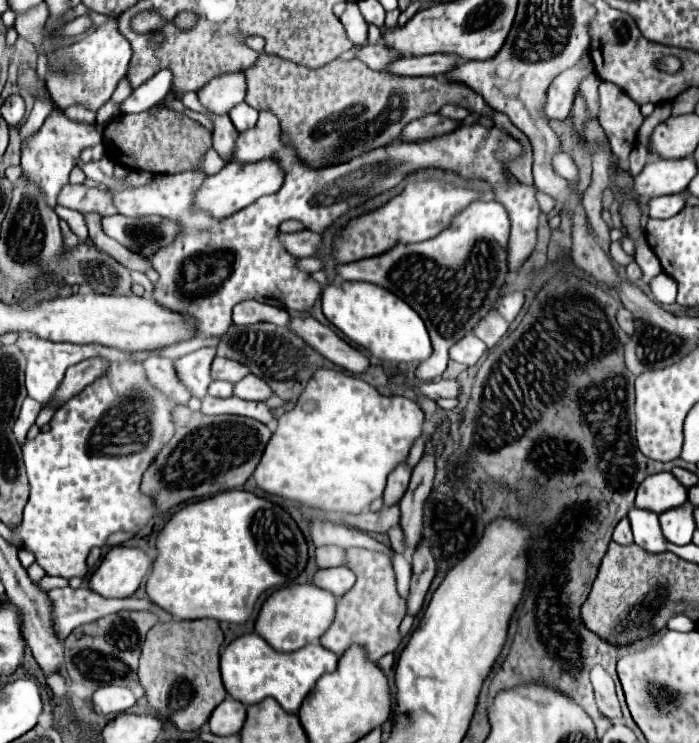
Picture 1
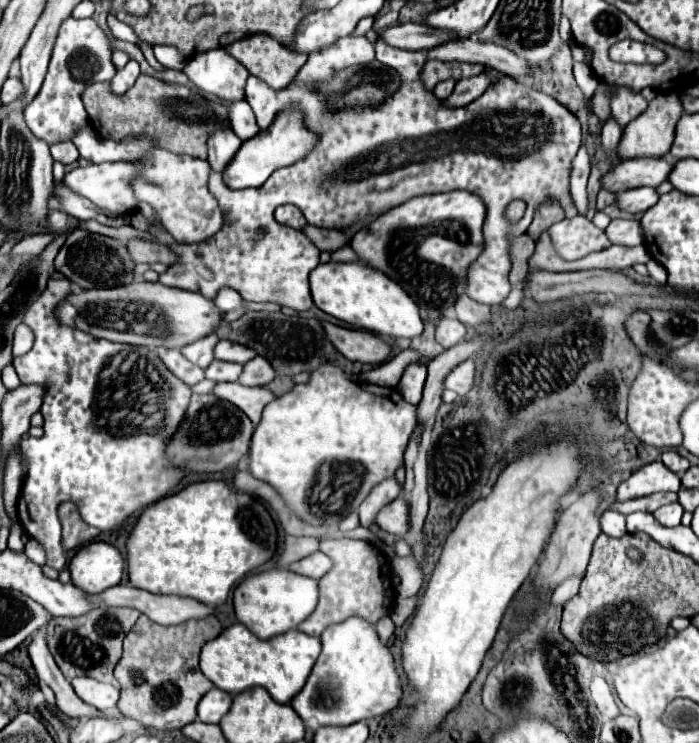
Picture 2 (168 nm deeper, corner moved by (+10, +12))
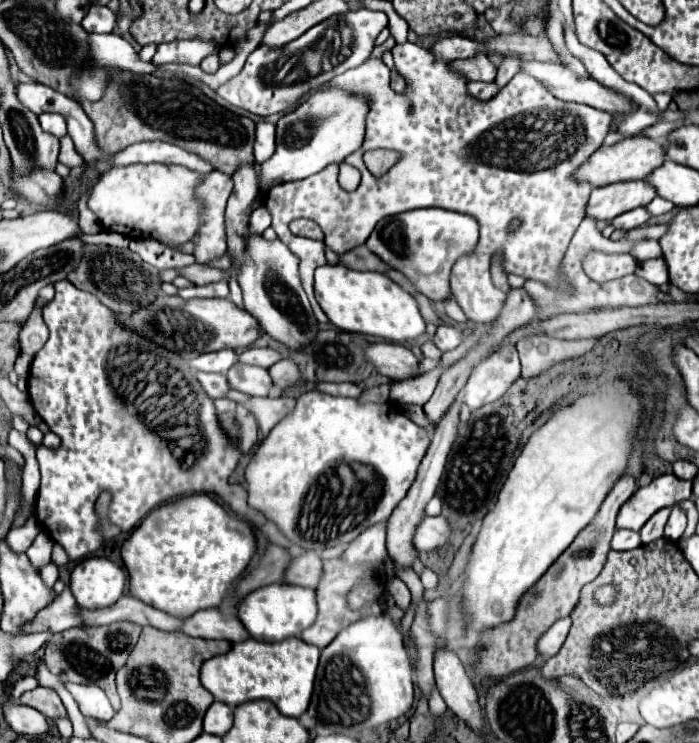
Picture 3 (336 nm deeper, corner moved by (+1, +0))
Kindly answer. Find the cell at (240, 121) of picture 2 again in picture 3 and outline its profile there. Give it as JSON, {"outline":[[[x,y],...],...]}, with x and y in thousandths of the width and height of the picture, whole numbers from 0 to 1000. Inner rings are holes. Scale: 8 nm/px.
{"outline":[[[371,164],[365,172],[365,194],[362,194],[365,218],[373,221],[373,215],[382,215],[391,207],[391,199],[393,199],[393,170],[385,164]]]}

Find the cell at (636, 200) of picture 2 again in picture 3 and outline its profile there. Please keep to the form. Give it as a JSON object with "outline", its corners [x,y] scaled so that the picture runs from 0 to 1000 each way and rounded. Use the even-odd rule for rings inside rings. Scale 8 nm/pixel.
{"outline":[[[908,280],[908,283],[891,285],[891,288],[883,291],[874,301],[877,301],[880,307],[886,307],[886,310],[906,310],[906,307],[923,304],[928,293],[931,293],[931,288],[926,285],[926,280]]]}

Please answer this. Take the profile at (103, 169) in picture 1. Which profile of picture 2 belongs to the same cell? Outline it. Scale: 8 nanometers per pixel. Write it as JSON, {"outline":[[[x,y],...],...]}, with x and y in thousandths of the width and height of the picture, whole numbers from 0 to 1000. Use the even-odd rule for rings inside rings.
{"outline":[[[223,202],[215,205],[212,210],[200,213],[206,226],[200,229],[197,240],[189,242],[189,253],[195,258],[195,266],[215,275],[220,285],[226,288],[232,304],[249,318],[252,326],[258,328],[278,328],[278,326],[292,326],[303,320],[315,307],[318,307],[318,285],[315,277],[309,275],[309,266],[298,258],[298,237],[300,237],[300,221],[286,213],[275,210],[255,210],[240,202]]]}

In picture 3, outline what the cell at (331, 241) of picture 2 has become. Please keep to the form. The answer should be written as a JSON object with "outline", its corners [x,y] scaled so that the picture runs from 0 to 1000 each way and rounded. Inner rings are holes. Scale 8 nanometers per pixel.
{"outline":[[[511,331],[488,342],[488,355],[494,355],[502,363],[536,363],[536,366],[557,363],[557,358],[545,347],[534,345],[534,339],[528,339],[525,331]]]}

